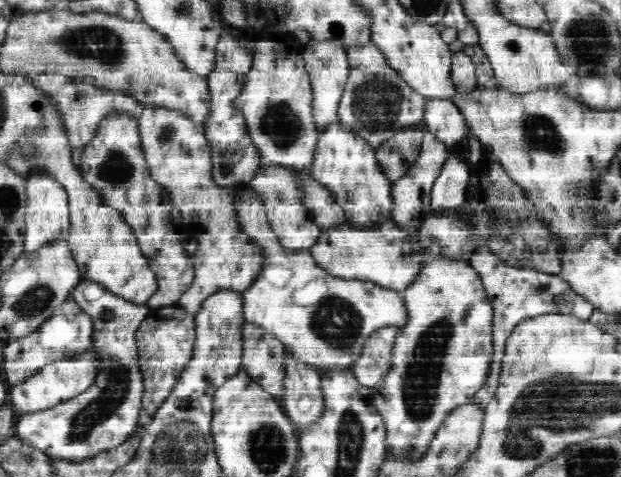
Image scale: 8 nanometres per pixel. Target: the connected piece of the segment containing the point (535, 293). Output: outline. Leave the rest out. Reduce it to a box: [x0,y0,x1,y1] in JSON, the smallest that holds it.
[470,245,594,407]

